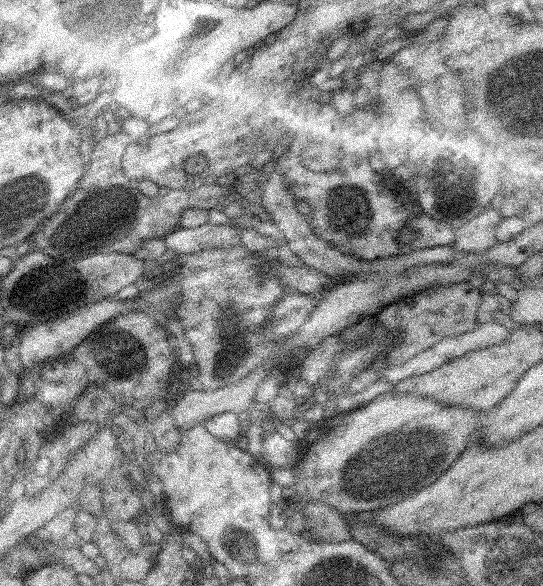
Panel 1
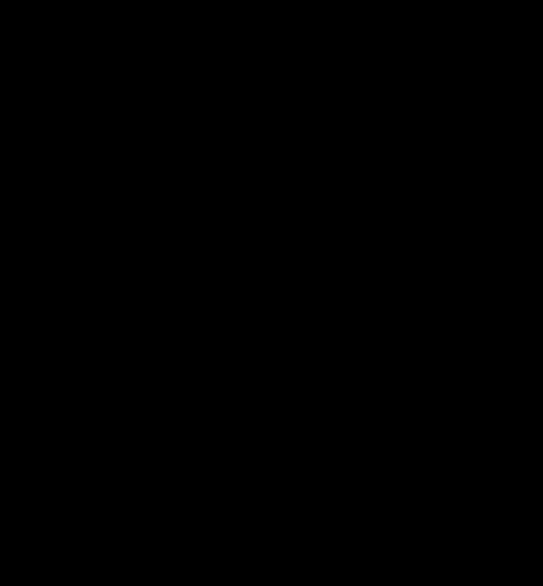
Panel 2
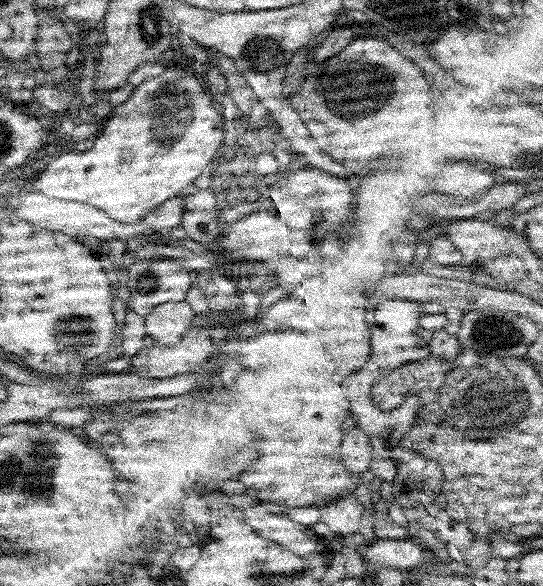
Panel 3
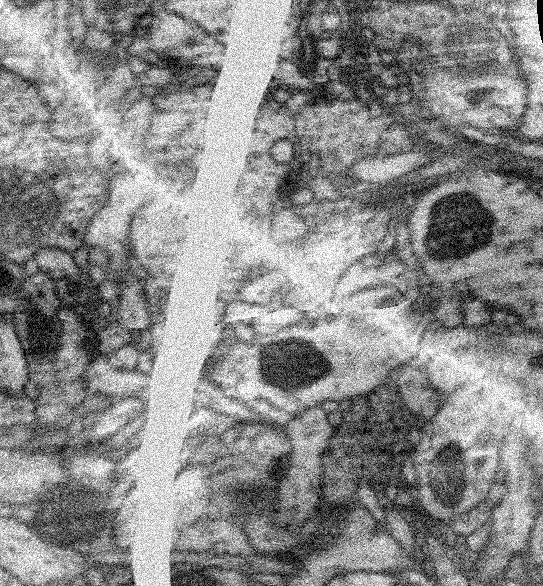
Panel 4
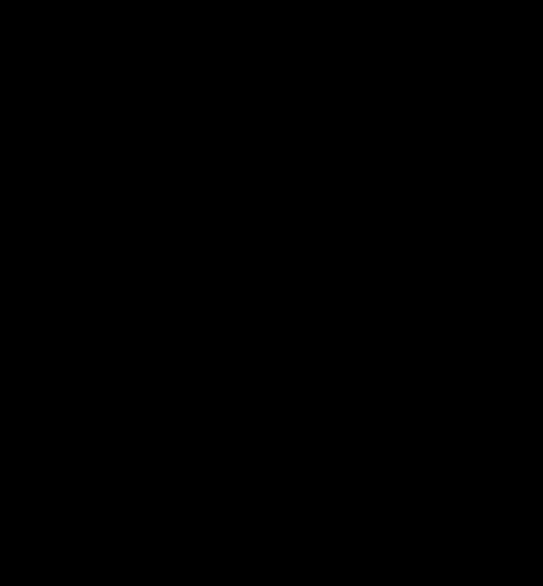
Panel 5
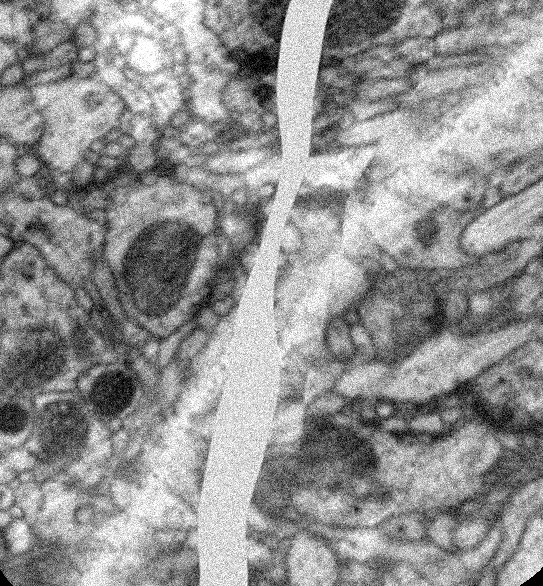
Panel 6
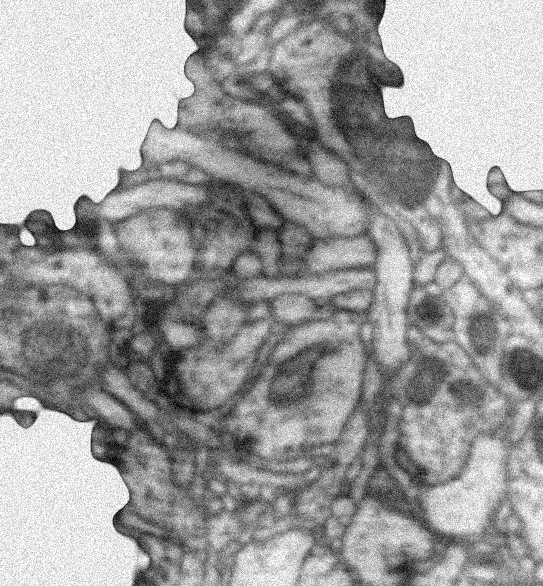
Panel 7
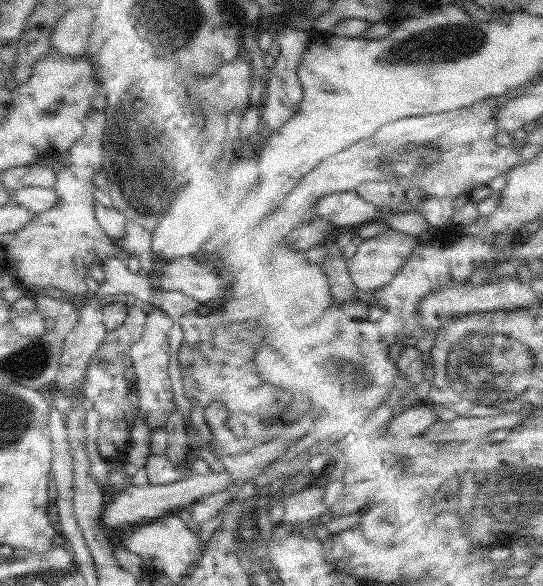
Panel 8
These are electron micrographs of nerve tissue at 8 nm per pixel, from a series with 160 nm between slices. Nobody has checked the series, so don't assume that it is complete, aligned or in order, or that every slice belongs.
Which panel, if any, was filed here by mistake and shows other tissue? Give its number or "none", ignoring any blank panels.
none

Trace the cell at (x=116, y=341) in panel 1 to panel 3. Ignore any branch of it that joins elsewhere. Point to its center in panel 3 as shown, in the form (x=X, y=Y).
(x=152, y=283)

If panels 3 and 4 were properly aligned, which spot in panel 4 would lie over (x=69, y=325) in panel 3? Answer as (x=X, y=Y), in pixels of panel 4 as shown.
(x=466, y=233)

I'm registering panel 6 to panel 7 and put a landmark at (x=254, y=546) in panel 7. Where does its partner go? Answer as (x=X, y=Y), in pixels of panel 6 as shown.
(x=113, y=111)

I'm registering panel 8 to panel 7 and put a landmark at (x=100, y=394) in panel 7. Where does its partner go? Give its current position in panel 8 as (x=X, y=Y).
(x=440, y=402)

